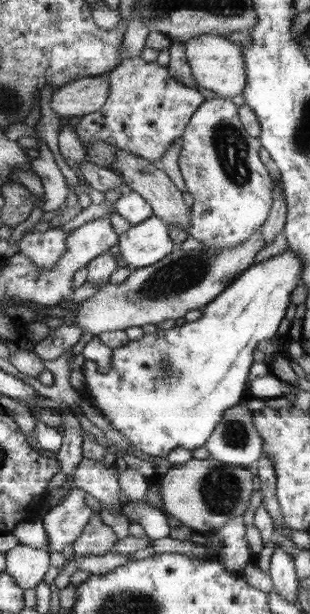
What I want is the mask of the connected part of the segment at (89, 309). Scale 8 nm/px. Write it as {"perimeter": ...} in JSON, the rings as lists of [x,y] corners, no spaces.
{"perimeter":[[[262,227],[248,237],[242,245],[234,249],[210,249],[207,250],[182,250],[176,247],[163,261],[155,262],[144,268],[131,269],[130,276],[120,284],[106,284],[92,298],[80,303],[78,314],[75,315],[76,323],[64,323],[58,329],[51,329],[50,336],[34,343],[34,352],[43,360],[56,360],[62,353],[68,352],[81,338],[82,328],[92,332],[93,336],[101,332],[112,332],[115,330],[125,330],[130,326],[142,327],[145,324],[155,324],[163,326],[173,324],[177,318],[184,317],[188,310],[198,310],[210,305],[219,294],[232,284],[232,281],[239,276],[243,270],[252,266],[252,261],[258,252],[266,247],[266,241],[261,235]]]}

